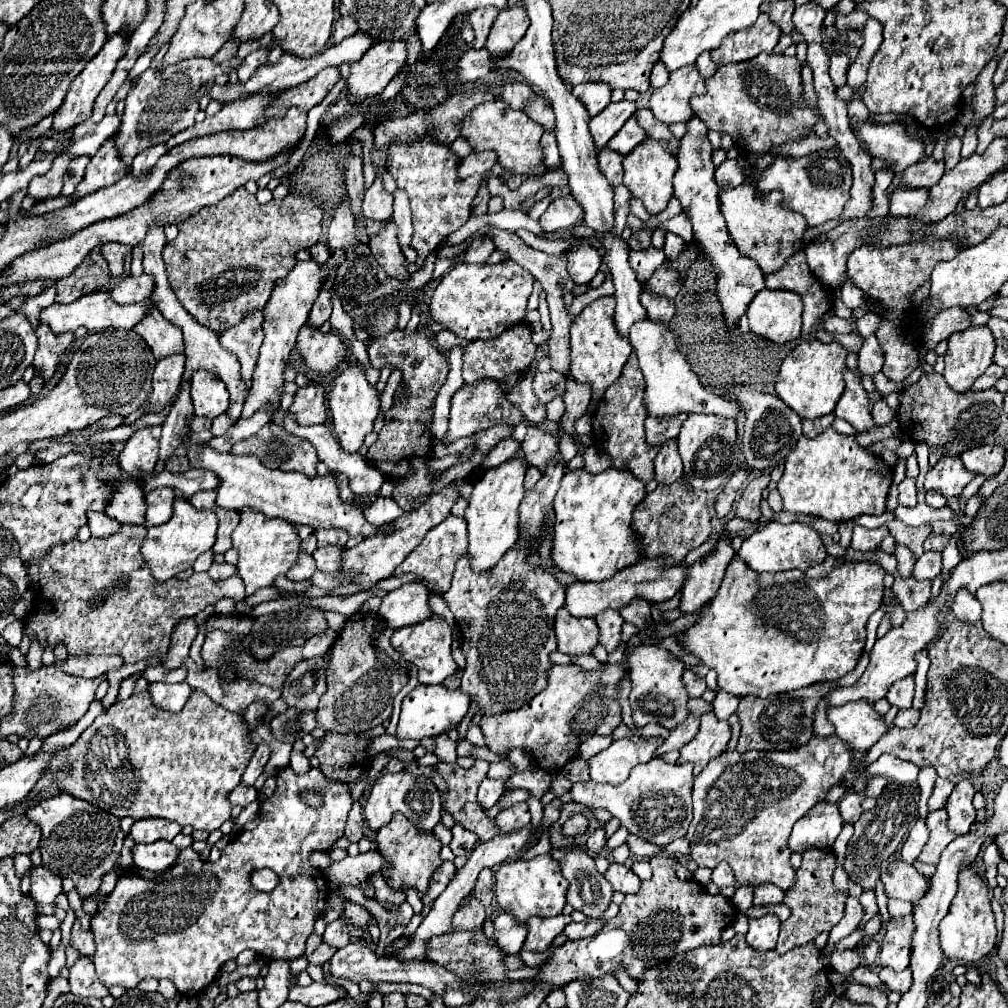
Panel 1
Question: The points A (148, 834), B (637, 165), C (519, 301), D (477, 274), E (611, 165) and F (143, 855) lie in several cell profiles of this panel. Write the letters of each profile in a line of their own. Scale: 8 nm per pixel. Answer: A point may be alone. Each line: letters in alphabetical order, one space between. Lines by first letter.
A
B
C D
E
F

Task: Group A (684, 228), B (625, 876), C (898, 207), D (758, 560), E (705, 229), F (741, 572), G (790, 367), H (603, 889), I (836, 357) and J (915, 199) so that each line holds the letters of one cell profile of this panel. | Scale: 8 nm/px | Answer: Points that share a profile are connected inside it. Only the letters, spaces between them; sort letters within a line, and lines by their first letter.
A
B
C J
D
E
F
G I
H

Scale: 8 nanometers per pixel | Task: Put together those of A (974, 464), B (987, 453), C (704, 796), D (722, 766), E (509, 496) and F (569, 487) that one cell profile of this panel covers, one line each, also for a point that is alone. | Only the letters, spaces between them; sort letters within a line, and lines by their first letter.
A B
C D
E
F

